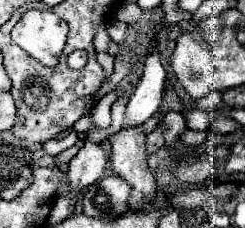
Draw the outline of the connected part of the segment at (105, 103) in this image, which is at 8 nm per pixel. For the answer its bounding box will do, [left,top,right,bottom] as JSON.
[92,88,122,128]

